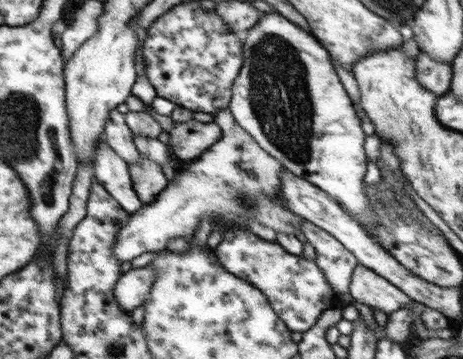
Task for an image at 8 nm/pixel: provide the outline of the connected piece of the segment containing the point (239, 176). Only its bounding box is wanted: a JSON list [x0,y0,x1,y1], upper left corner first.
[112,107,306,263]

